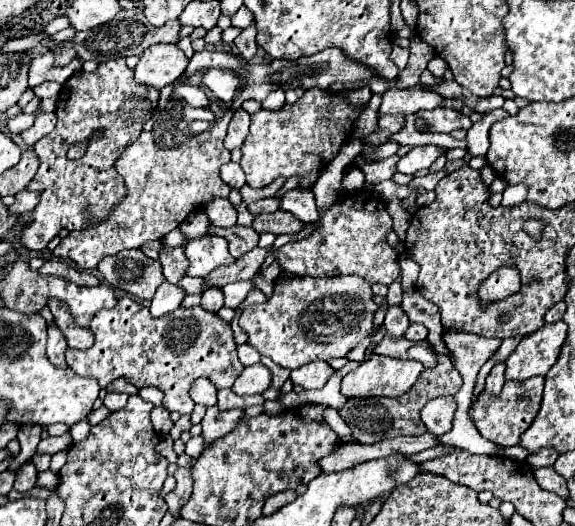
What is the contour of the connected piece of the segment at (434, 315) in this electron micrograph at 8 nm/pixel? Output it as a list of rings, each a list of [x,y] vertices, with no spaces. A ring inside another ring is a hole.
[[[415,289],[403,293],[403,305],[401,307],[407,313],[409,321],[423,323],[427,327],[429,331],[427,339],[435,352],[448,357],[449,351],[441,341],[443,327],[441,327],[441,321],[439,321],[439,309],[431,301],[423,299]]]

